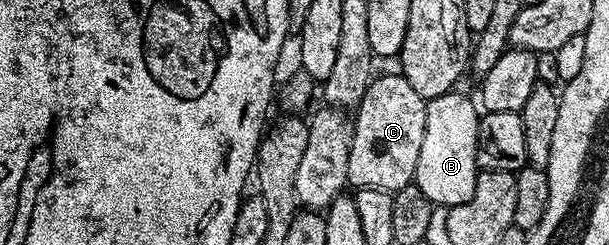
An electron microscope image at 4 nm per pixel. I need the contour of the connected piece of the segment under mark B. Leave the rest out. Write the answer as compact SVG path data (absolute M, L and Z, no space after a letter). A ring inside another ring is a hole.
M452 90L443 96L430 99L425 108L423 147L416 165L414 185L420 188L435 206L448 208L471 200L475 192L475 180L479 173L477 164L478 105L471 99Z

